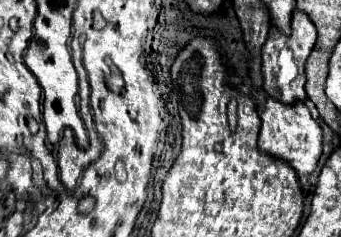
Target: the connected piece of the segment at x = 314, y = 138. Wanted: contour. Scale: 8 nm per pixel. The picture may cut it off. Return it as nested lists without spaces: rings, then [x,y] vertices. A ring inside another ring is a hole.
[[[268,97],[264,111],[260,113],[262,125],[260,125],[260,139],[258,145],[262,151],[268,151],[270,155],[276,155],[290,163],[298,175],[312,173],[318,165],[318,159],[322,155],[322,127],[312,117],[310,107],[306,101],[298,101],[298,105],[284,105],[276,101],[274,97]]]

